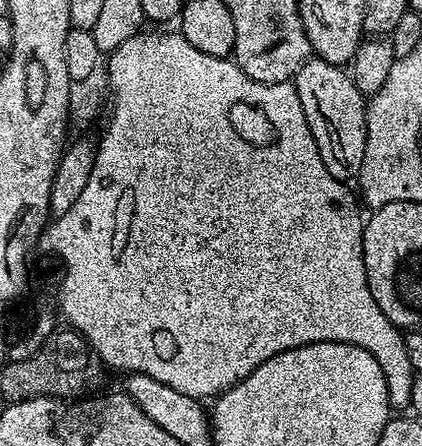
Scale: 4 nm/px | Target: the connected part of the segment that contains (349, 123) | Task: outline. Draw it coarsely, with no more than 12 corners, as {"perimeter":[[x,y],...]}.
{"perimeter":[[309,58],[294,77],[318,154],[355,181],[366,97],[341,65]]}

